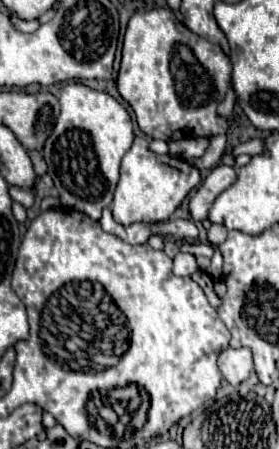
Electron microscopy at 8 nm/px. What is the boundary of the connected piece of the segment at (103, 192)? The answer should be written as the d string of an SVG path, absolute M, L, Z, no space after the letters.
M67 83L59 93L61 101L61 115L51 137L45 141L45 161L49 165L47 175L53 179L55 189L59 191L59 199L63 207L89 215L91 219L99 219L101 211L111 205L113 191L119 181L119 167L123 155L129 151L133 143L133 123L127 109L109 93L95 91L83 83Z

